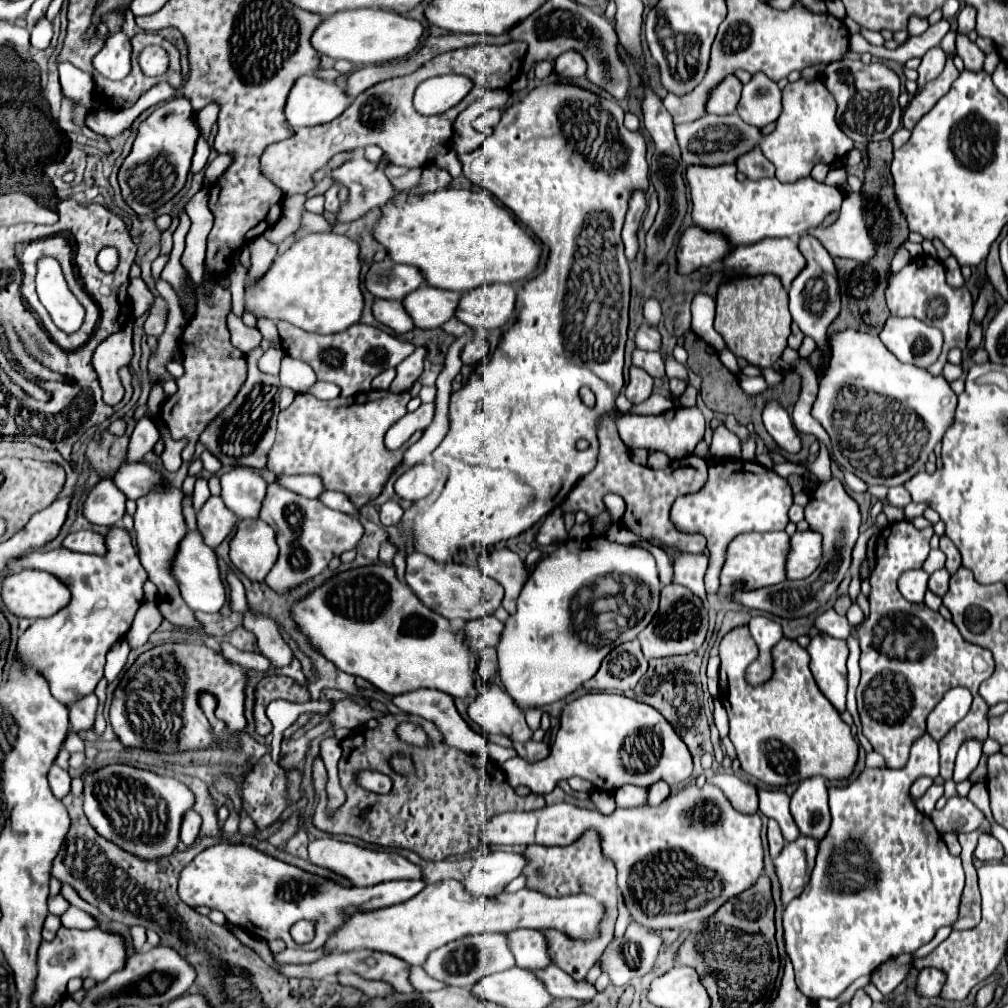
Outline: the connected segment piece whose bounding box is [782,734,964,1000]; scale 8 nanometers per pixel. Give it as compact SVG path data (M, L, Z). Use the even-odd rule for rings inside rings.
M924 734L914 742L904 768L866 768L846 788L830 788L832 826L820 844L808 886L786 906L782 920L796 984L808 998L838 998L858 976L872 974L880 964L904 952L916 952L936 936L938 928L956 922L964 888L960 858L948 852L936 830L928 830L926 816L916 810L908 794L916 778L938 774L938 742L930 734Z

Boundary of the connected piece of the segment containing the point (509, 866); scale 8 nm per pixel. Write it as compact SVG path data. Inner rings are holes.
M488 852L476 856L476 864L462 880L468 894L476 898L492 898L504 890L508 882L522 874L526 860L514 852Z

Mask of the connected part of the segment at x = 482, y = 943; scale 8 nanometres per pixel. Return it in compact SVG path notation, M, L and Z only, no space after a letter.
M474 934L474 936L464 936L458 940L452 940L440 948L432 950L432 954L428 954L422 968L430 978L440 980L448 986L472 988L480 978L500 972L500 970L508 970L512 966L514 966L514 956L506 946L504 934Z

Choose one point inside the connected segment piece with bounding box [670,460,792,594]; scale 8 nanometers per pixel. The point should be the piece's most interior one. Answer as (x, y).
(739, 496)

